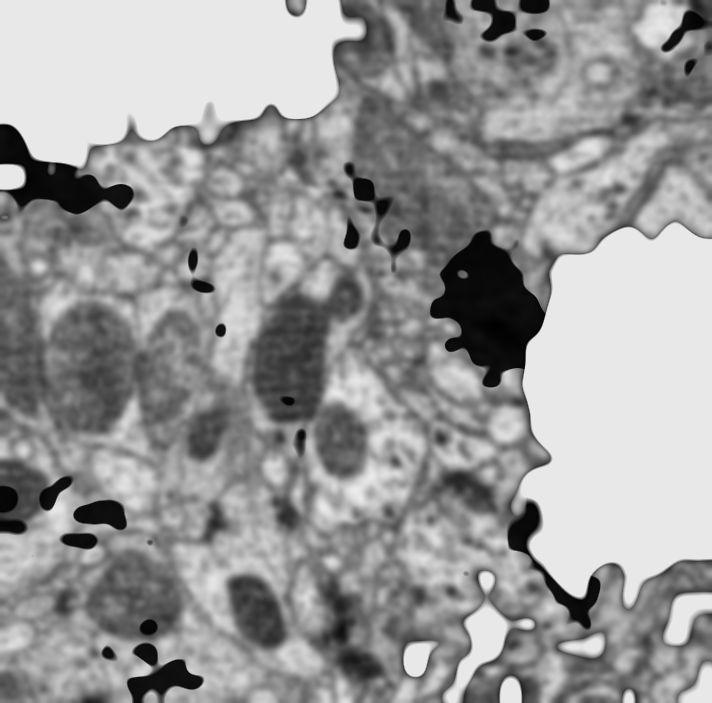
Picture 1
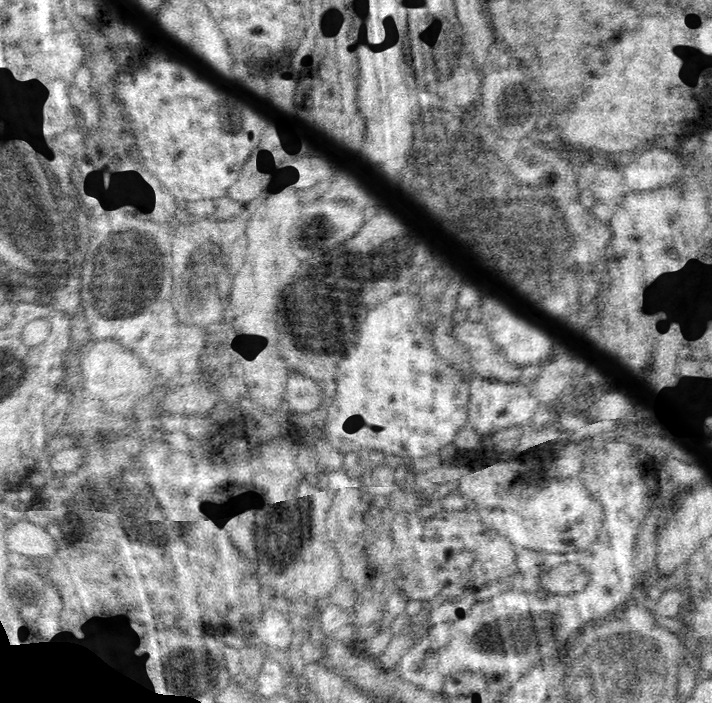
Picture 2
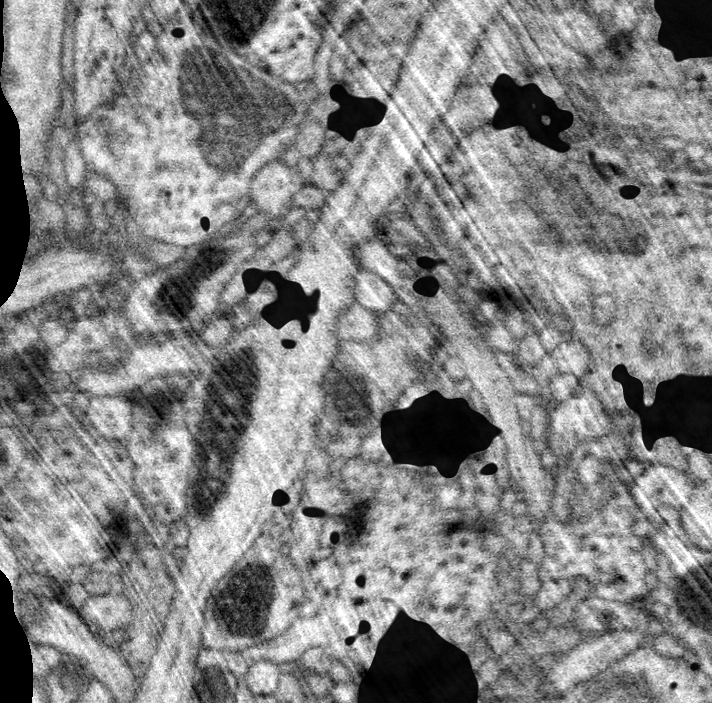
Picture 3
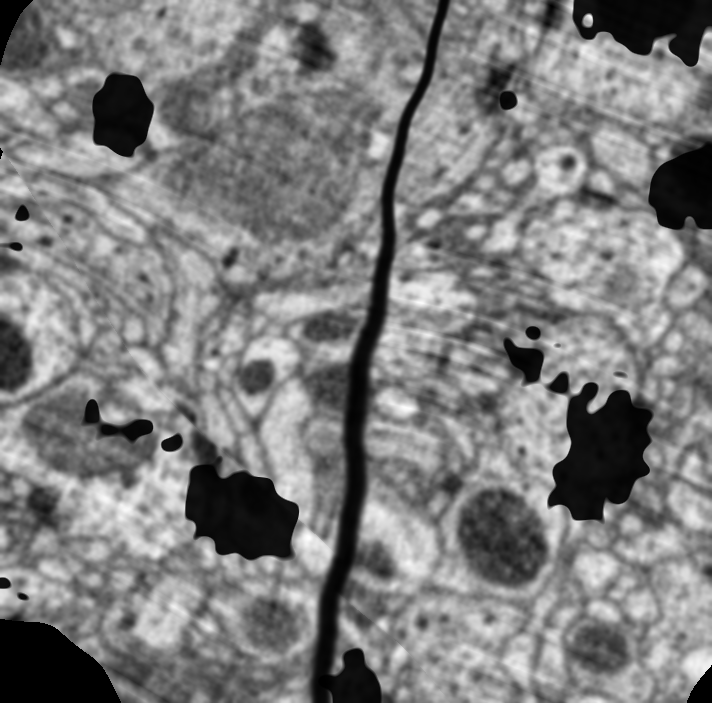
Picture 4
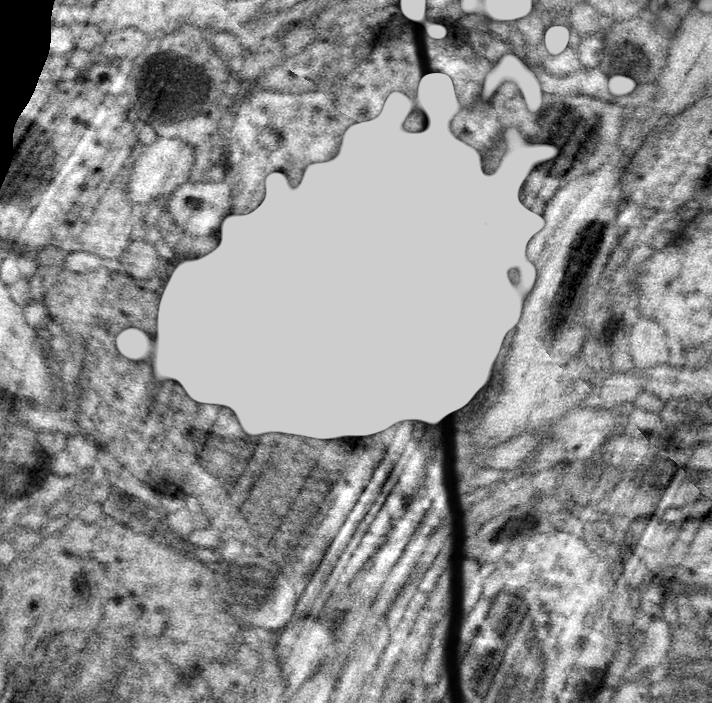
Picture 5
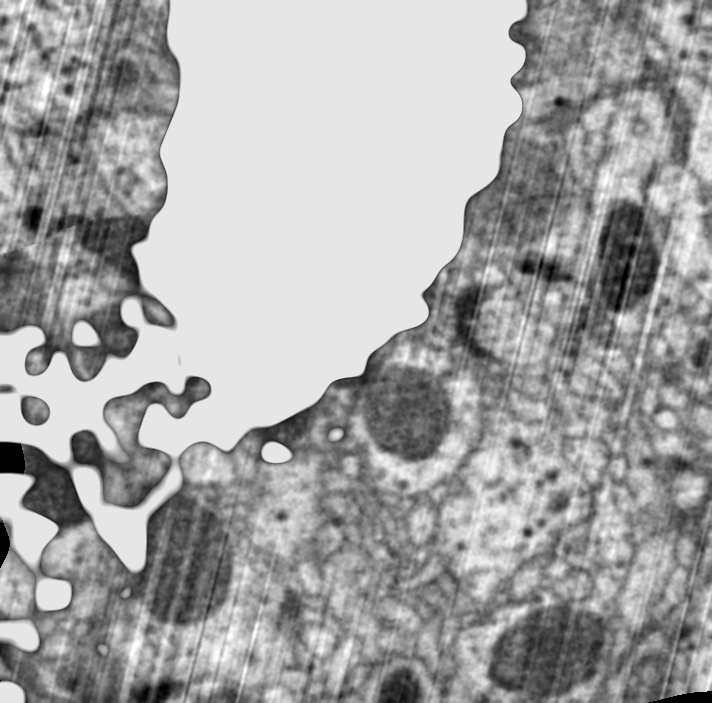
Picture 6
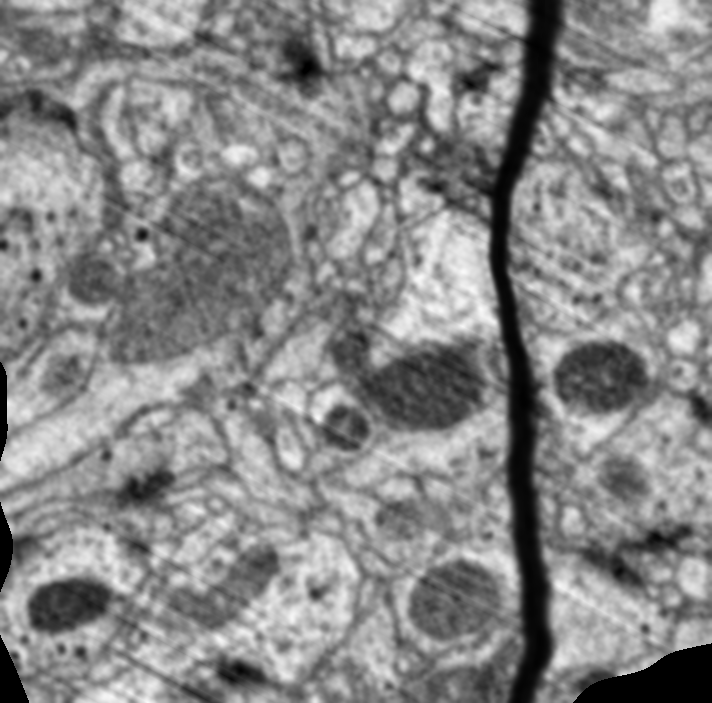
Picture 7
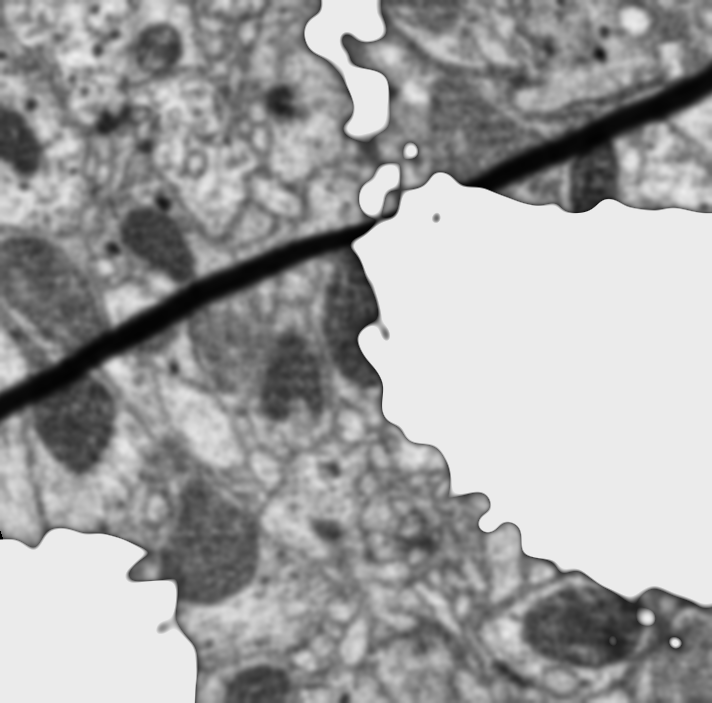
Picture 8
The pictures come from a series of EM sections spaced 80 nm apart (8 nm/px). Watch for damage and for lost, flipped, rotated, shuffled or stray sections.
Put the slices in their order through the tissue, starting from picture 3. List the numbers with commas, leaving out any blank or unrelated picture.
3, 5, 4, 7, 2, 1, 8, 6

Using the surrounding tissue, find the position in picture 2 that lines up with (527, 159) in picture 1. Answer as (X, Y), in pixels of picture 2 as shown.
(596, 169)

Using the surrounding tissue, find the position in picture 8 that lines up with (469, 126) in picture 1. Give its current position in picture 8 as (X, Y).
(545, 84)

